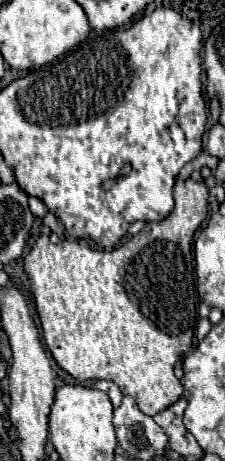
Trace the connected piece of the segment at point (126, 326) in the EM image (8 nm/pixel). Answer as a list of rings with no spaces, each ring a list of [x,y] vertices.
[[[179,178],[173,188],[173,198],[175,208],[165,220],[145,224],[137,236],[111,252],[93,250],[83,241],[63,240],[53,244],[49,236],[39,236],[31,252],[25,256],[23,266],[31,280],[43,340],[55,362],[79,382],[115,382],[123,394],[137,400],[141,412],[147,416],[155,416],[175,404],[183,394],[183,386],[173,374],[173,366],[181,358],[181,344],[191,344],[201,302],[195,287],[192,245],[195,230],[207,216],[207,186],[193,178]]]

